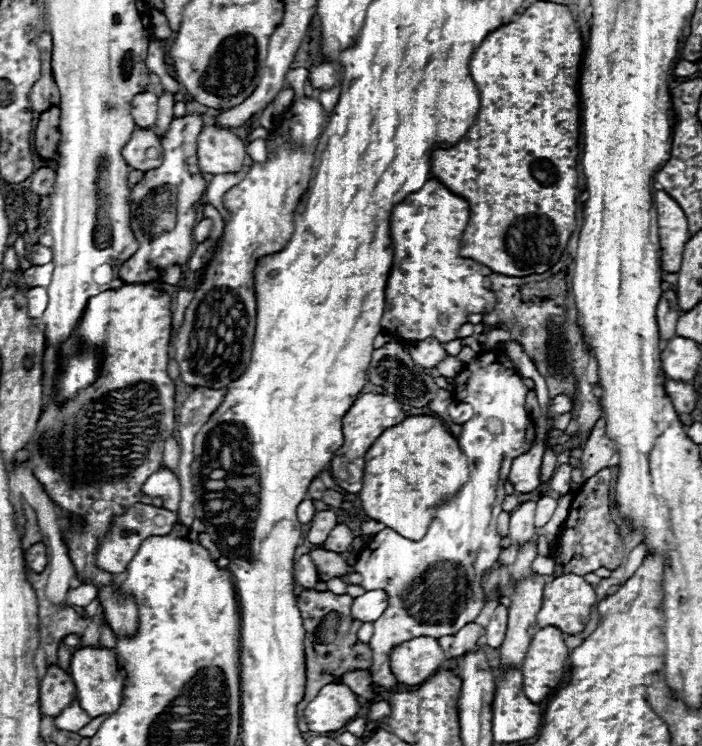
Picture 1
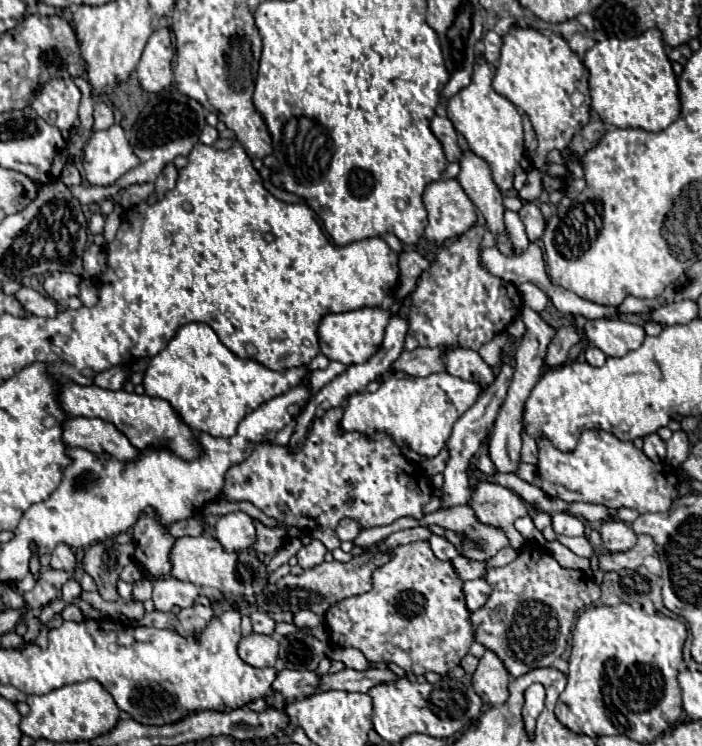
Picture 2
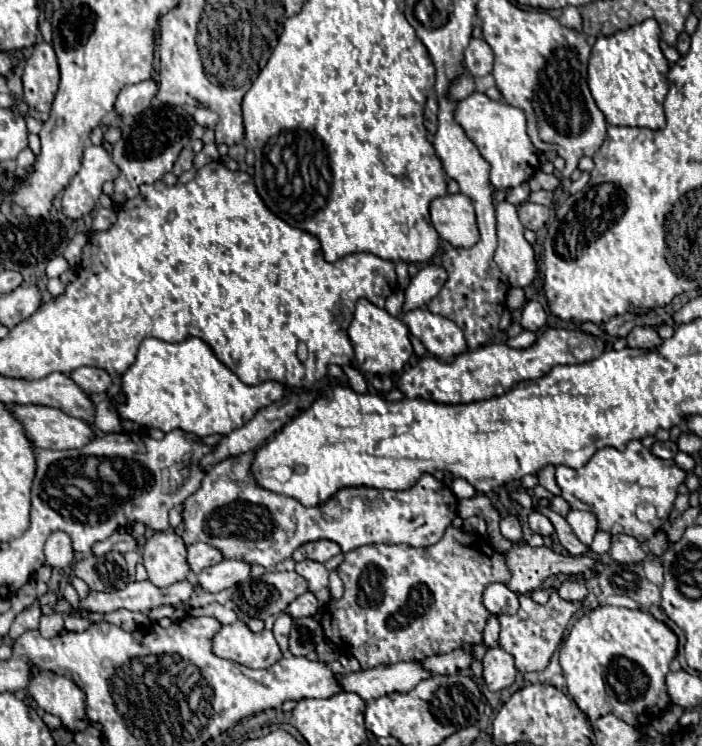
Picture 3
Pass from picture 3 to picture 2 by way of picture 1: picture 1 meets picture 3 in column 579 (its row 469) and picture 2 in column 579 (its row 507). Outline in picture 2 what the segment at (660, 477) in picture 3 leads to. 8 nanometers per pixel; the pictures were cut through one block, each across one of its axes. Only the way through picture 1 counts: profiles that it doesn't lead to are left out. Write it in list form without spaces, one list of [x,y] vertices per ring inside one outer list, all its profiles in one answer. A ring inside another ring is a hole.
[[[586,430],[576,450],[568,454],[556,450],[546,440],[538,442],[538,476],[542,478],[542,490],[550,496],[562,498],[562,490],[566,490],[564,494],[570,502],[582,500],[604,504],[606,508],[626,506],[640,514],[670,510],[678,490],[678,478],[672,470],[652,462],[632,442],[622,442],[604,430]]]

